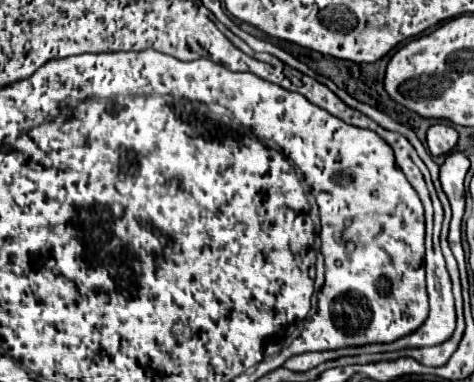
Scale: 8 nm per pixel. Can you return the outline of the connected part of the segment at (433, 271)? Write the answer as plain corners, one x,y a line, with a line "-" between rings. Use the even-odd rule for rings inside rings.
439,248
439,264
433,262
433,252
429,250
427,254
427,292
429,292
429,302
431,302
431,312
429,312
425,324
413,332
411,336
405,336
401,340
403,348
427,348
427,346
437,346
441,342
445,342
453,330
455,330
455,308
453,308
453,294
451,294
451,280
445,268
445,260

